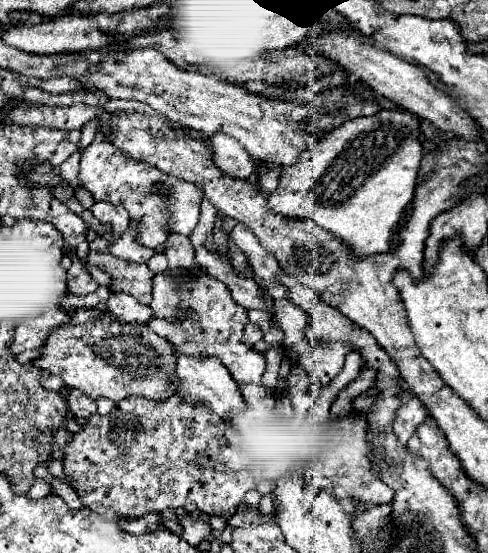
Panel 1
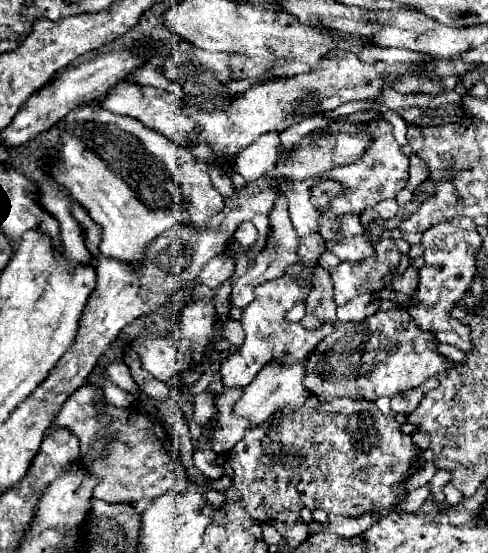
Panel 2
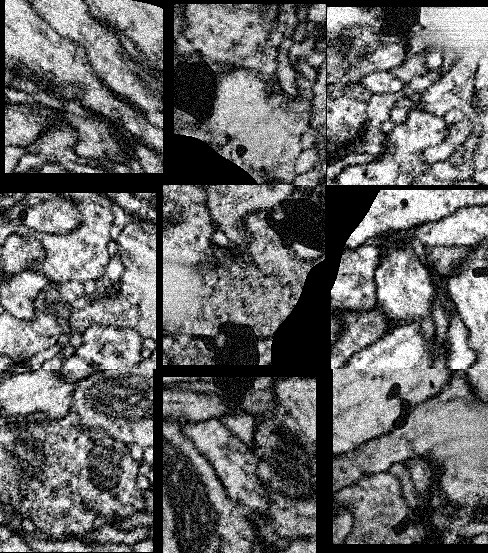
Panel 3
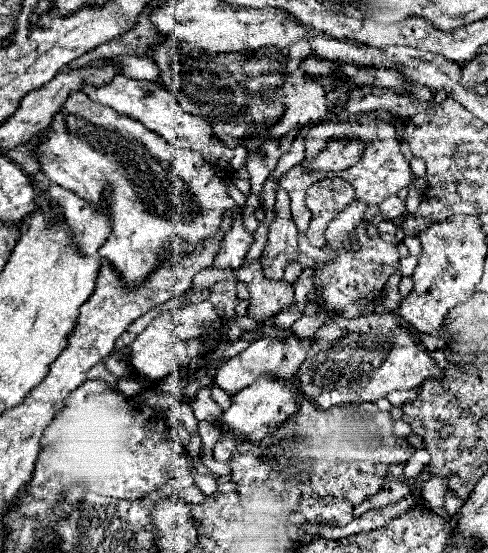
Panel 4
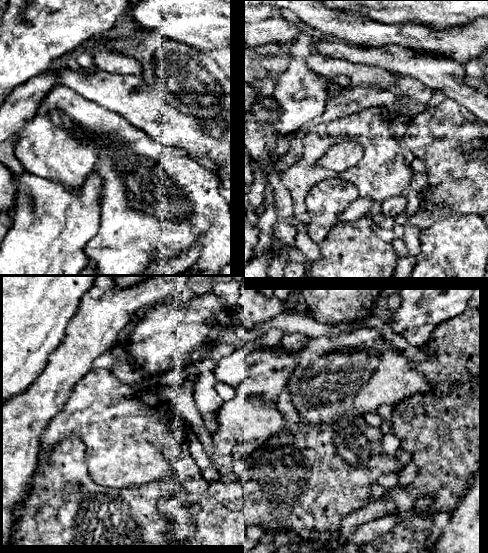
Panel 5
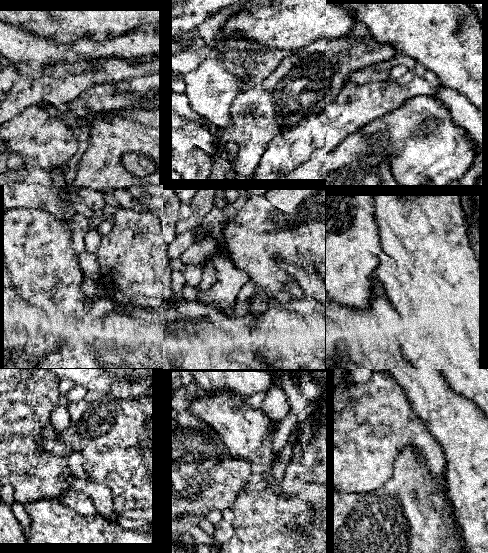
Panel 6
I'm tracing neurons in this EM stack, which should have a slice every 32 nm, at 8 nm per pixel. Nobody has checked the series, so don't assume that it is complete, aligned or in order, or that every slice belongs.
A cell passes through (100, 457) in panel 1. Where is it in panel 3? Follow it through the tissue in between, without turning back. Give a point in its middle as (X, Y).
(80, 480)

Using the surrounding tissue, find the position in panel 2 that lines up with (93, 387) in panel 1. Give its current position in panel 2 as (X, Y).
(394, 387)

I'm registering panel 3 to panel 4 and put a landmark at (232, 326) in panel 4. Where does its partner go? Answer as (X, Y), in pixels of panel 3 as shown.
(374, 137)

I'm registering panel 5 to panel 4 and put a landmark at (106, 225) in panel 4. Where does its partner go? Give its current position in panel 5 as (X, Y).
(92, 222)

